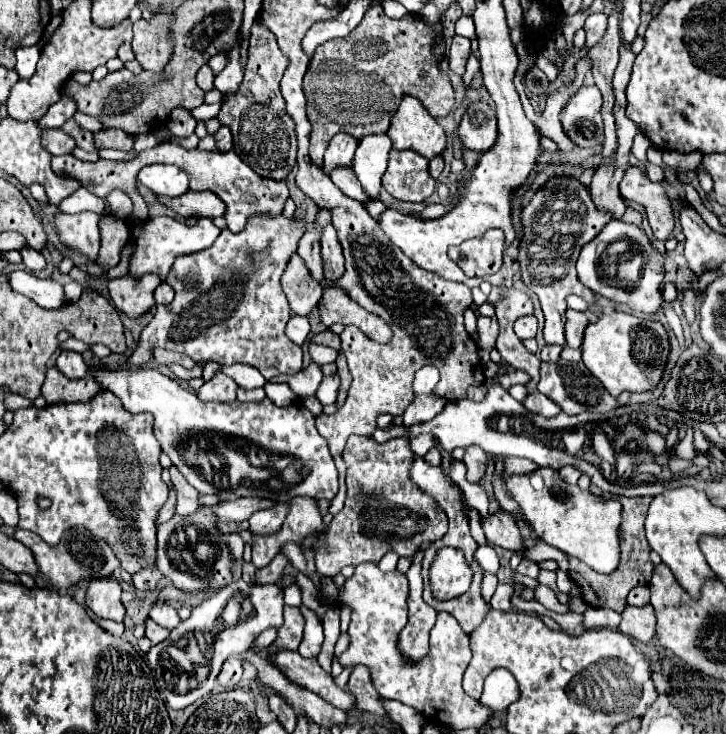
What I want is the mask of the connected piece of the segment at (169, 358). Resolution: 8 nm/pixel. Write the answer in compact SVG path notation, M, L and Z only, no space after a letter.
M155 350L155 360L157 364L163 364L163 366L169 366L169 364L181 364L183 368L193 368L195 362L179 352L169 352L169 350Z

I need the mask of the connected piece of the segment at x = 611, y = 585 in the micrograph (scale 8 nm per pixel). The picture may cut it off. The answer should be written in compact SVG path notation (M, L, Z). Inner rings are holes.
M641 496L641 498L631 498L631 506L625 504L621 512L621 528L619 528L619 546L621 546L621 560L619 568L611 574L597 574L595 570L587 568L581 560L569 558L569 578L581 588L583 600L587 600L589 606L597 608L611 608L615 612L623 612L627 604L627 594L635 586L647 586L651 580L653 572L653 562L649 560L649 544L645 540L645 514L647 506L651 502L651 496ZM647 576L647 580L645 580Z

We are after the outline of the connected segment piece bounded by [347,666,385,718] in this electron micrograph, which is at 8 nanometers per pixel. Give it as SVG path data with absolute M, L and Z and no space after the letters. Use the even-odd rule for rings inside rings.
M357 666L351 672L351 678L347 682L347 692L351 692L351 696L355 696L355 708L357 710L375 714L379 718L385 716L385 710L377 700L379 694L371 684L371 678L369 678L369 672L365 666Z

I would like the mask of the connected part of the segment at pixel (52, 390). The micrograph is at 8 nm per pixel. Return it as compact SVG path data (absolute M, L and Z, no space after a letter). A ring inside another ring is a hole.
M49 368L41 394L49 404L59 402L87 402L95 398L101 392L99 384L91 380L91 376L85 376L83 380L67 380L57 368Z

